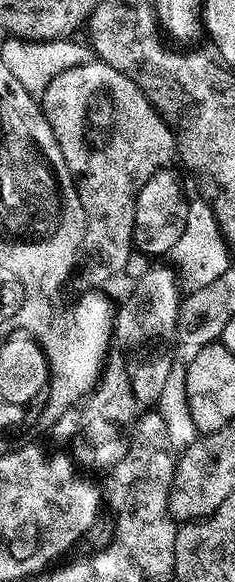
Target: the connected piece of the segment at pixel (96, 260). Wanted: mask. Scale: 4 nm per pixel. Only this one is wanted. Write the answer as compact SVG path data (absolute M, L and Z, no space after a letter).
M95 59L87 65L72 66L71 69L63 70L57 77L51 79L51 84L47 86L44 93L39 97L41 111L44 112L47 122L51 126L51 130L55 134L55 142L59 144L59 150L63 154L63 158L69 167L69 173L73 175L76 180L77 193L85 207L85 215L89 221L85 232L85 248L89 251L89 257L85 260L85 276L90 280L90 285L103 286L106 280L117 276L129 264L129 255L135 252L133 239L133 223L135 222L135 206L136 198L140 192L140 188L144 186L149 178L157 170L162 169L168 165L169 159L174 159L175 156L175 137L169 127L165 124L165 119L161 117L160 112L151 106L151 102L143 94L143 90L139 90L139 86L135 82L131 82L131 78L127 78L127 74L123 74L119 70L111 70L111 66L101 63L100 60Z

